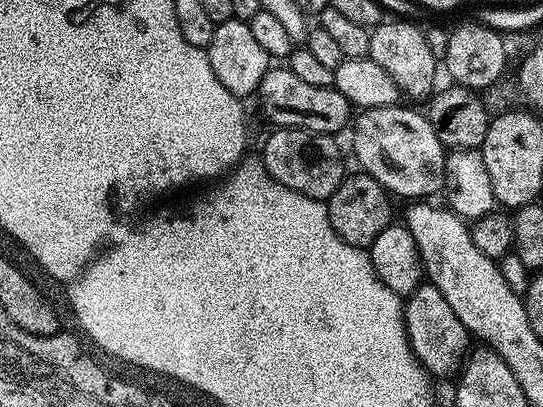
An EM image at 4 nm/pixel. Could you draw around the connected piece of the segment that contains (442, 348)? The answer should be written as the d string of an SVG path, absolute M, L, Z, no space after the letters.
M424 283L410 294L405 301L405 313L409 318L411 348L428 373L436 378L447 377L455 368L458 370L464 364L472 348L473 338L461 323L461 319L457 319L457 315L453 313L453 307L445 303L445 295L441 295L435 285Z

